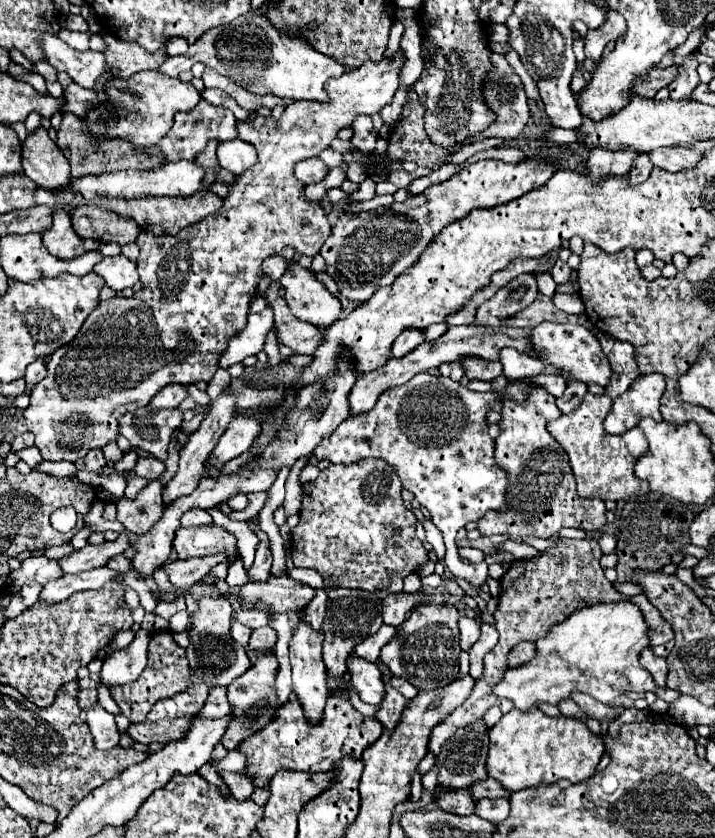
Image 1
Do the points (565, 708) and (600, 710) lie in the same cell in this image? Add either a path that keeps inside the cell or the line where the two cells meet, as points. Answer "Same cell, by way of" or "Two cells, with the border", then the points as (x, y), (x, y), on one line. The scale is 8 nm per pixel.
Two cells, with the border (571, 698), (580, 706), (580, 709), (587, 716)

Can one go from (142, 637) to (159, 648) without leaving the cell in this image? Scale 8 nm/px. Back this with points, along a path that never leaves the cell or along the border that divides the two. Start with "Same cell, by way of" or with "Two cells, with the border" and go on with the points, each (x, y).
Two cells, with the border (110, 688), (111, 686), (123, 686), (123, 684), (131, 683), (142, 674), (142, 671), (144, 671), (147, 665), (147, 648), (150, 642), (151, 635)

